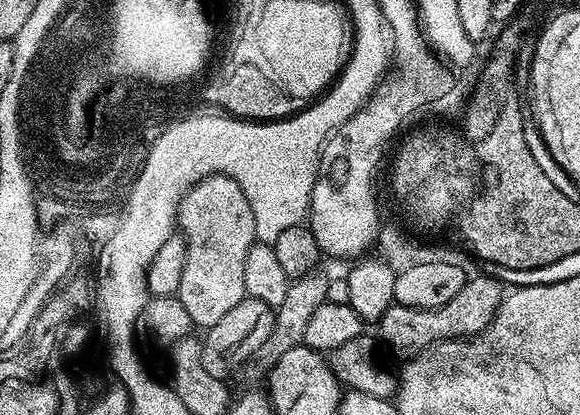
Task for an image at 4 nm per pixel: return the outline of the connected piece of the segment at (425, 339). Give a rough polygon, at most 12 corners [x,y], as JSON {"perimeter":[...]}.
{"perimeter":[[467,277],[440,308],[392,305],[376,323],[398,360],[471,338],[494,319],[504,286]]}

